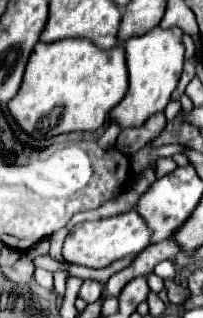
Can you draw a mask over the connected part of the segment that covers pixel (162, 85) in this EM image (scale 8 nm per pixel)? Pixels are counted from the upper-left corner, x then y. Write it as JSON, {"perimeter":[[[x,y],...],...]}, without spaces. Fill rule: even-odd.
{"perimeter":[[[158,26],[142,36],[130,38],[124,44],[128,66],[128,92],[108,114],[110,120],[114,120],[120,128],[142,126],[150,116],[166,108],[184,66],[184,46],[180,38],[182,38],[180,28],[164,30]]]}

